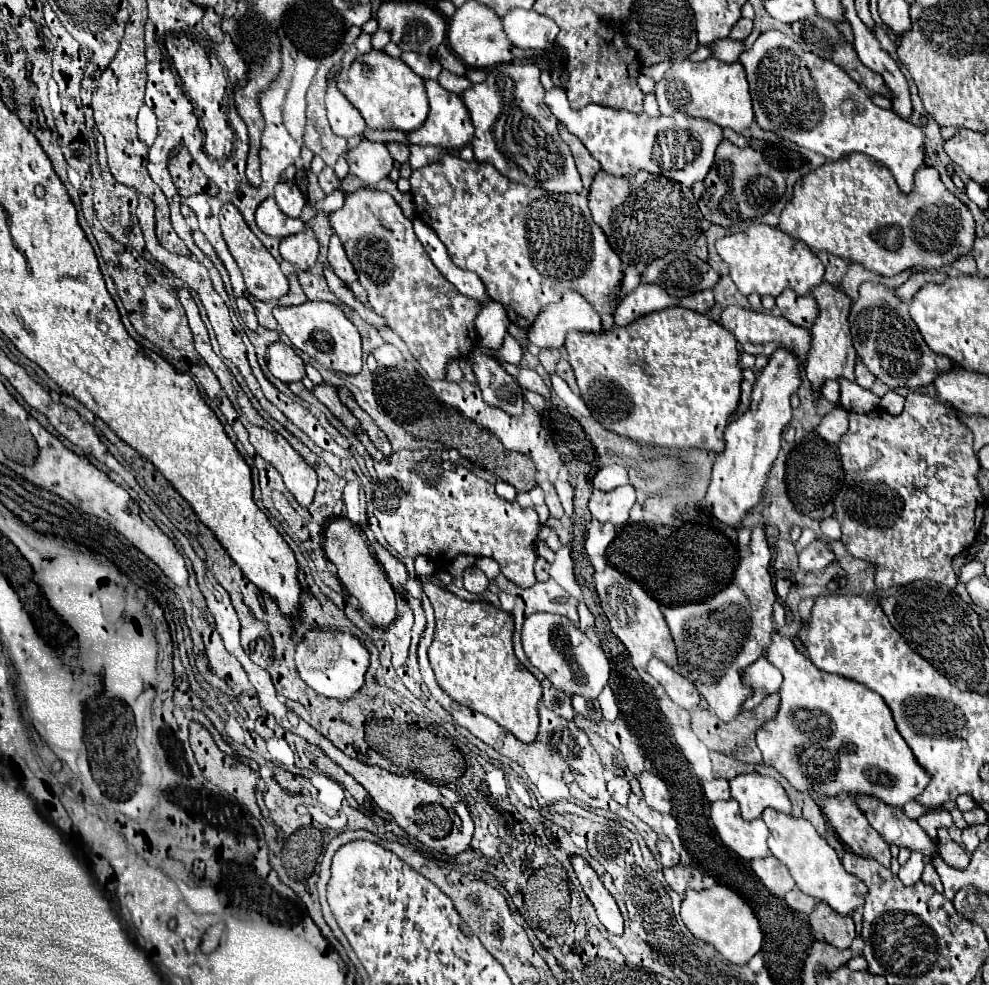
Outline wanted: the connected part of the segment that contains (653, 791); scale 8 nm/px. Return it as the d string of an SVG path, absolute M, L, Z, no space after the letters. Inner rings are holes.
M650 772L640 774L638 780L640 780L640 788L644 792L646 804L662 814L668 814L672 810L672 804L670 804L670 792L668 792L666 784L656 774L650 774Z

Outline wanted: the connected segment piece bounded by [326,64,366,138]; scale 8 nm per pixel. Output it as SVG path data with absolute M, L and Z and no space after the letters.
M336 64L330 72L328 72L328 88L326 88L326 108L328 108L328 120L332 130L342 136L342 138L350 138L350 136L358 136L366 130L366 122L362 120L360 112L344 98L344 94L338 92L336 88L336 74L340 72L340 64Z

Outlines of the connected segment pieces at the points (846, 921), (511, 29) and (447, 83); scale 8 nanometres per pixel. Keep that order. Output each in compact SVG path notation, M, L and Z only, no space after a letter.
M818 902L816 908L810 914L810 924L814 928L814 932L822 934L824 940L832 946L836 946L838 950L846 950L850 948L852 940L856 938L854 932L854 920L850 916L842 916L838 912L834 912L828 904Z
M514 8L502 18L508 40L518 48L552 48L558 26L534 10Z
M442 70L442 74L438 76L438 84L440 84L444 90L448 90L448 92L452 92L452 94L458 94L458 96L472 86L472 82L470 82L468 78L456 76L456 74L448 72L448 70Z

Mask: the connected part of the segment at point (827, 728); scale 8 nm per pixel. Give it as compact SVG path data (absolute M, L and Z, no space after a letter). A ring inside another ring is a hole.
M776 628L772 632L770 646L764 650L764 658L782 672L784 682L780 686L780 710L774 720L758 730L756 742L762 752L806 752L806 790L802 792L816 792L824 796L836 796L838 792L868 792L872 796L880 796L880 800L892 806L904 806L908 800L922 794L930 782L930 774L918 764L910 746L896 730L892 712L880 694L856 680L816 668L808 656L804 656L792 640L782 636Z

